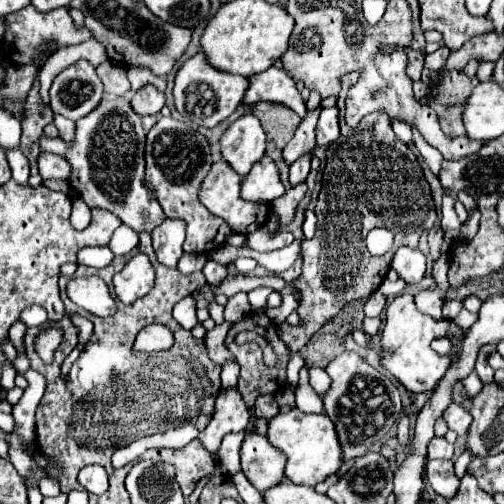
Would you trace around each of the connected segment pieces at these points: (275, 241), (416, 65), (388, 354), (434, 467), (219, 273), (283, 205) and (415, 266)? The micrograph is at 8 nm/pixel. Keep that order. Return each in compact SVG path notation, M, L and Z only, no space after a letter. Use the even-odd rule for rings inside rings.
M263 227L257 229L255 233L249 233L247 235L247 247L251 249L257 249L259 252L269 252L276 249L285 247L293 241L293 235L291 233L283 233L283 231L277 231L277 233L267 233Z
M405 47L403 49L409 57L409 65L406 67L406 73L413 79L413 81L419 81L421 79L421 71L423 71L423 63L425 63L425 55L411 49L411 47Z
M401 293L385 307L385 327L381 331L381 365L409 391L431 393L441 377L447 373L449 359L433 353L429 343L437 337L445 337L449 321L435 321L429 315L417 311L411 293Z
M427 461L425 475L427 475L427 481L429 481L431 489L437 495L441 495L445 499L455 497L455 493L459 489L459 479L453 473L453 463L451 461Z
M209 259L207 265L203 267L203 275L205 275L205 279L207 279L207 285L217 287L217 285L221 285L221 281L227 277L227 269L225 269L223 265L217 265L217 263L213 263L213 261Z
M301 183L301 185L297 185L297 187L291 187L281 199L273 201L273 209L275 209L275 215L279 217L281 225L283 225L283 223L289 223L289 221L293 219L295 207L297 207L299 199L305 195L305 191L307 191L307 185Z
M399 247L393 255L391 267L397 271L397 275L407 283L415 285L425 275L425 255L419 249L411 247Z

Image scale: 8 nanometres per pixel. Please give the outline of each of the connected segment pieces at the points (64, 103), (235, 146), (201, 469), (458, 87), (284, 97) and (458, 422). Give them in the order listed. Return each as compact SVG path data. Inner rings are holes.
M77 61L63 69L51 85L51 109L67 119L81 119L91 113L103 97L101 79L89 61Z
M243 115L229 125L219 139L223 159L245 177L253 163L265 155L265 133L253 115Z
M195 439L193 443L189 443L183 449L159 453L159 461L167 461L167 463L175 465L177 481L181 485L183 497L189 497L189 493L195 489L195 485L201 477L209 477L215 471L215 459L201 445L199 439Z
M447 71L443 73L441 93L429 101L431 109L439 117L441 131L449 137L465 135L465 127L461 125L461 101L469 97L469 93L477 85L477 77L467 77L463 71Z
M269 67L265 73L257 73L249 77L249 89L245 91L243 103L257 101L273 101L289 105L299 117L305 117L307 107L295 87L295 81L287 75L287 71L279 67Z
M451 403L443 415L441 415L445 421L447 421L447 427L453 429L457 435L465 435L467 429L469 429L469 421L473 421L469 417L469 411L463 407L463 405L457 405L457 403Z

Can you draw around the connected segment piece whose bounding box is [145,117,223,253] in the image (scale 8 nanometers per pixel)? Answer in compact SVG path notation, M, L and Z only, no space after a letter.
M161 117L157 125L147 133L145 159L145 183L157 197L165 215L169 219L183 219L187 223L187 239L183 245L185 253L213 251L215 247L207 247L207 243L211 243L217 237L217 231L223 225L223 221L219 217L213 217L199 201L201 183L211 169L211 151L207 139L183 121L177 121L173 117Z

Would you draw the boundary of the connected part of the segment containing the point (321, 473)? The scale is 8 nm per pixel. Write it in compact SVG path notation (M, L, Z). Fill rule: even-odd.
M299 409L279 413L269 421L267 439L273 447L287 455L285 477L295 485L315 487L317 483L325 481L327 475L337 473L341 467L341 447L337 441L337 433L333 429L333 421L329 421L325 413L301 413Z

